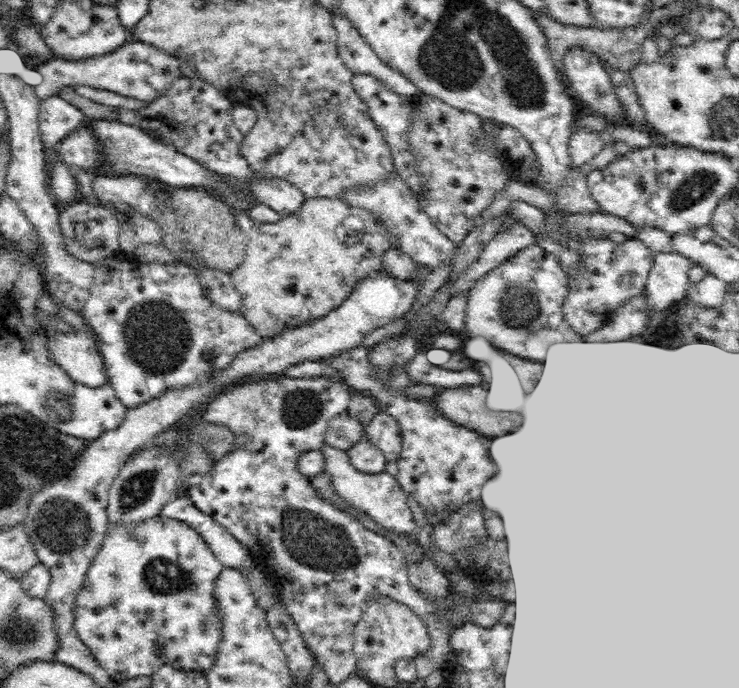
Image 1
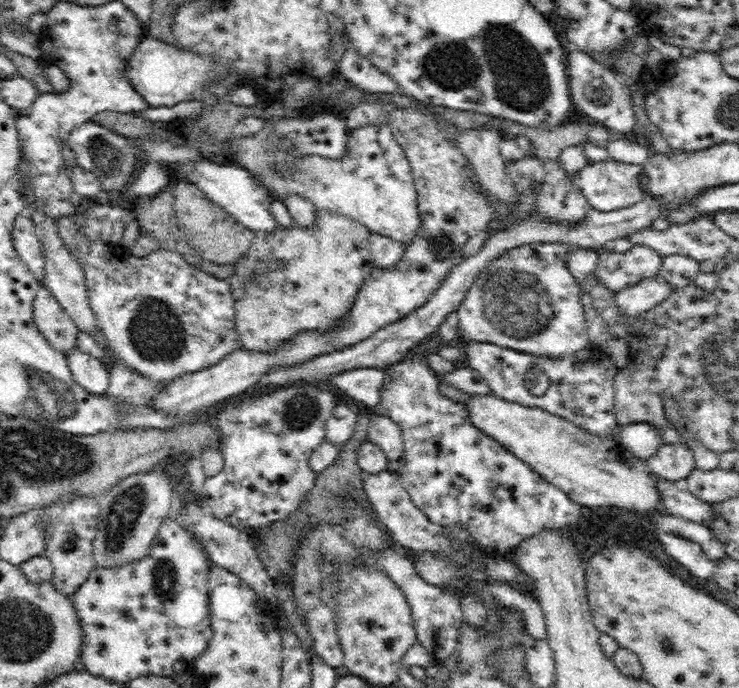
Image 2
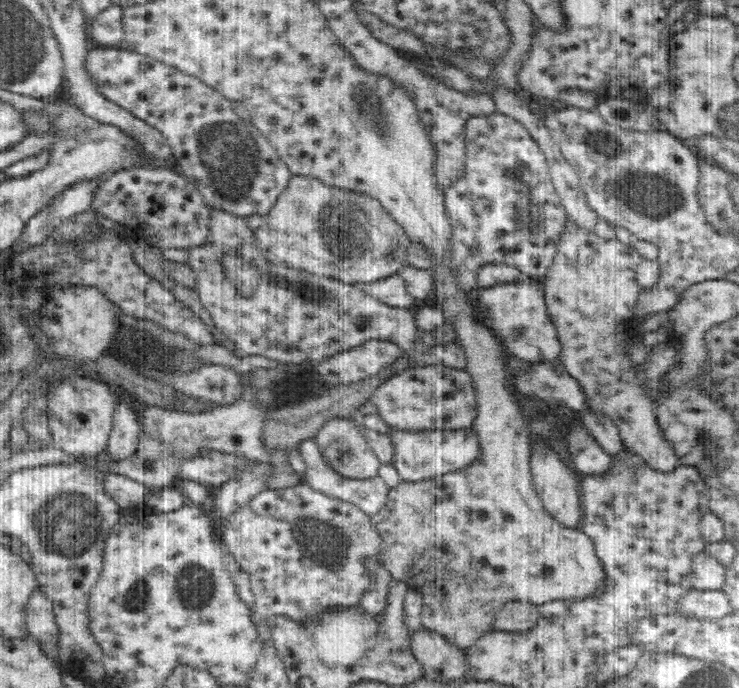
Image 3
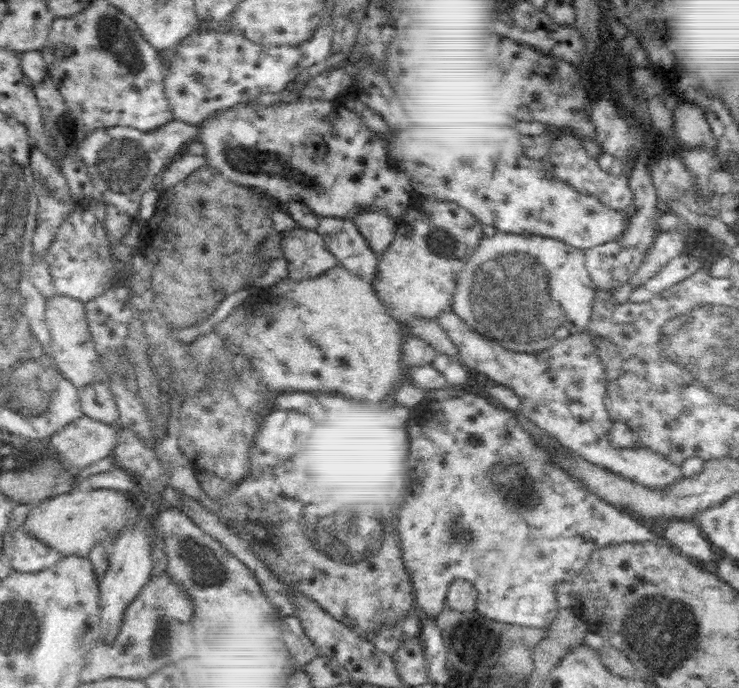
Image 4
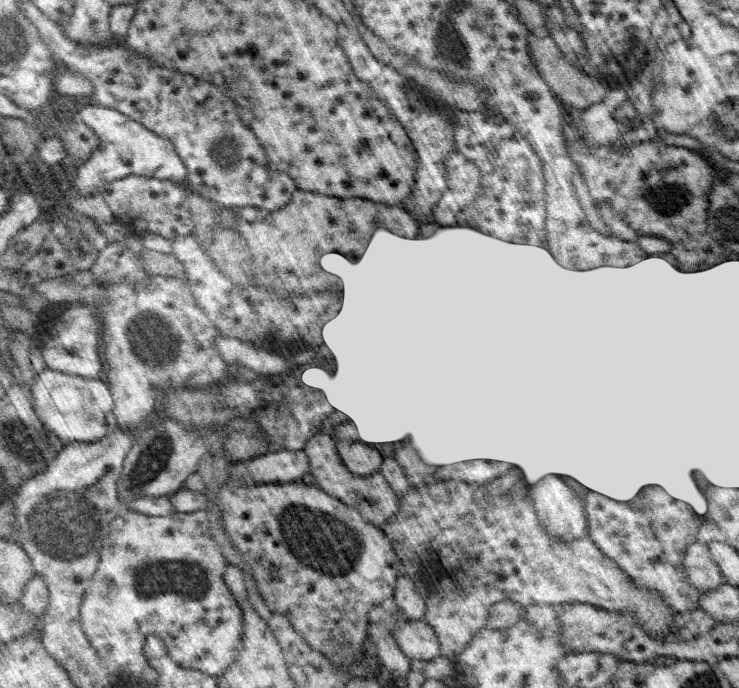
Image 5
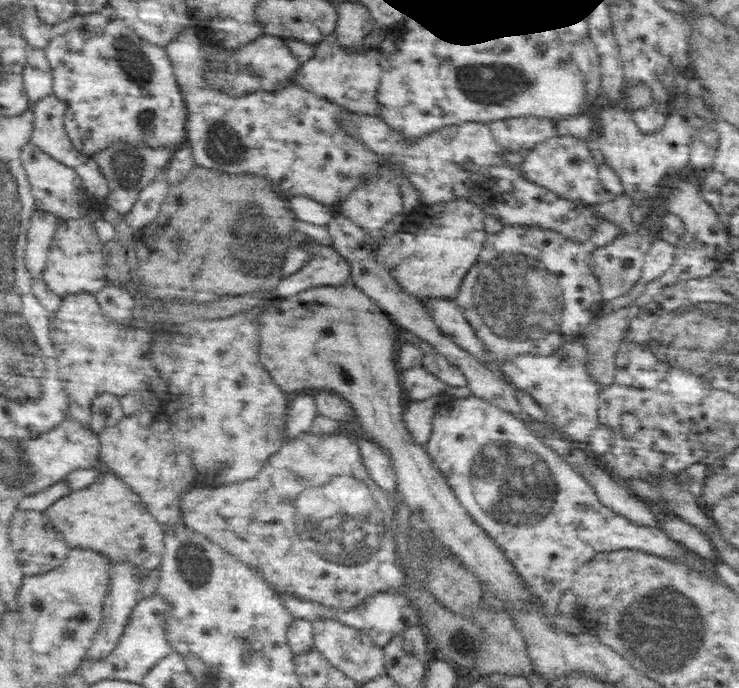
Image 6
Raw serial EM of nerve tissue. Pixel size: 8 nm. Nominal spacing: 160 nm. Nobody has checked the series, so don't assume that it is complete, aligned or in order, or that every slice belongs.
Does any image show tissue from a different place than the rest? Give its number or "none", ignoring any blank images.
none

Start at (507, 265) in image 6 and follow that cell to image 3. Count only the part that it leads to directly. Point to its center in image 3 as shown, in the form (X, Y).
(517, 312)

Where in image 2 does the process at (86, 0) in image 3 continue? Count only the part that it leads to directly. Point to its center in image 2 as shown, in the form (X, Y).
(92, 45)

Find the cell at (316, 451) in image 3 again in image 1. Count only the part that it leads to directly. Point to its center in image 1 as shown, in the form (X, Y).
(380, 496)

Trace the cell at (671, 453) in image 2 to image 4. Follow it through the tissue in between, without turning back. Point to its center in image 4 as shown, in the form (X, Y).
(564, 390)

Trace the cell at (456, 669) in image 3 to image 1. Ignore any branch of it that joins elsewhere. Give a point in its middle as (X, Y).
(387, 632)

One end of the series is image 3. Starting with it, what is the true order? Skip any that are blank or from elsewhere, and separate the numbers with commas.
3, 5, 1, 2, 4, 6

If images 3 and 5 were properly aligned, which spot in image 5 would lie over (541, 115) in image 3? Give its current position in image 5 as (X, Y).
(541, 115)

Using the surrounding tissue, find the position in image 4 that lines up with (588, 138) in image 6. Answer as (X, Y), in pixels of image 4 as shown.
(588, 138)

